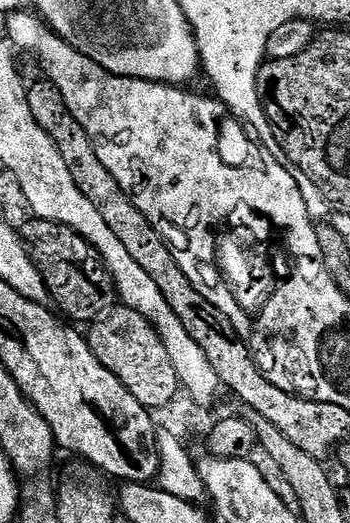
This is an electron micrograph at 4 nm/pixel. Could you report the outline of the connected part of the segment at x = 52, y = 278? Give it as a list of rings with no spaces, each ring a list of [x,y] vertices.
[[[35,216],[29,219],[24,227],[19,227],[18,233],[42,272],[51,301],[60,305],[59,313],[73,323],[91,324],[113,309],[118,302],[116,285],[98,251],[81,234],[74,232],[74,228],[66,228],[66,224]]]

